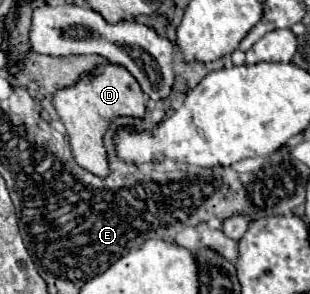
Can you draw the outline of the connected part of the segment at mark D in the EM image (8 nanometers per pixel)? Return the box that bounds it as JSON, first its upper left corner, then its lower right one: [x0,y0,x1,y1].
[52,64,146,176]

